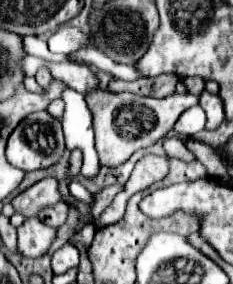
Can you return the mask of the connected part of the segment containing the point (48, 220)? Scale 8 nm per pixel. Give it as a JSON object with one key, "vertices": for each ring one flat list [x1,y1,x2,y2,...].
{"vertices":[[58,203,58,205,54,205,54,207,48,207,48,209,40,211,38,219,40,219,42,223,58,229,58,227,62,227,62,225,66,223,66,219,68,219,68,209,70,209,70,207,68,207,66,203]]}

